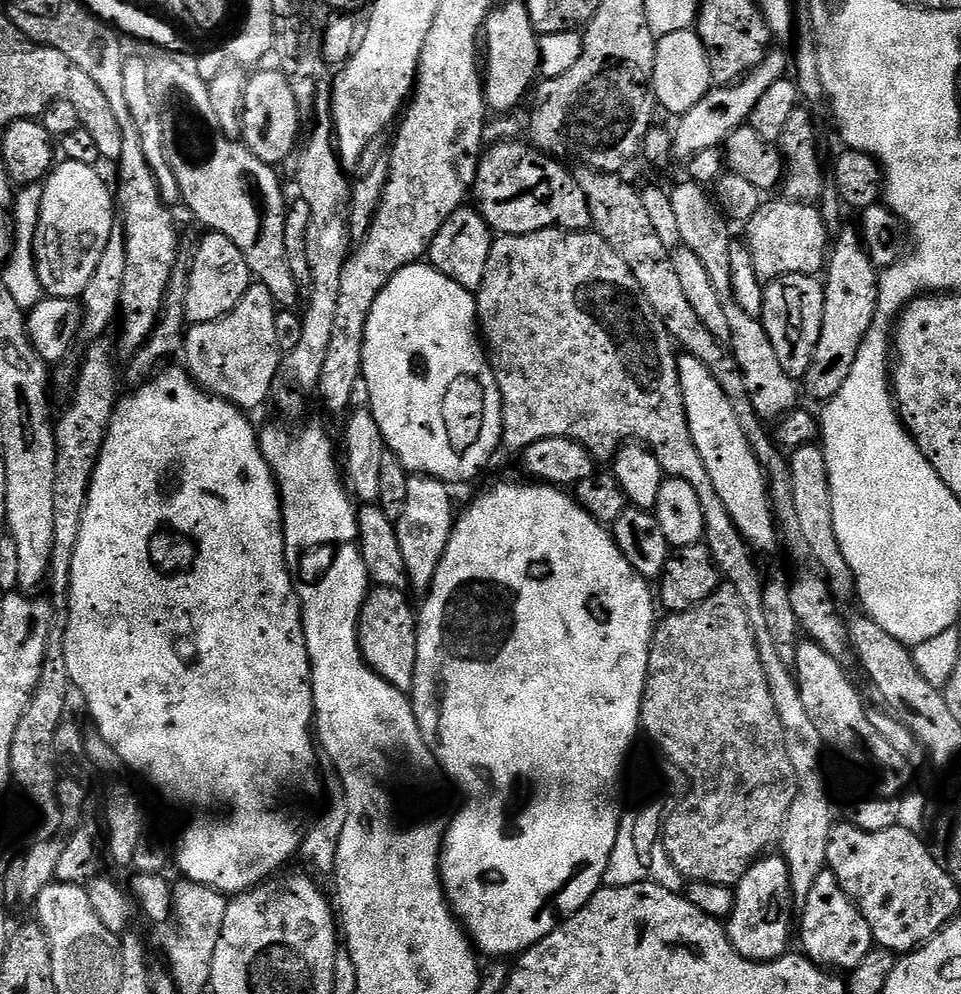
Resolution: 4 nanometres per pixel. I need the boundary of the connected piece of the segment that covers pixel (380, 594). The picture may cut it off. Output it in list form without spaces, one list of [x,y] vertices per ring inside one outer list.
[[[373,587],[363,604],[359,618],[359,646],[365,662],[381,678],[390,682],[400,692],[409,693],[417,666],[418,618],[408,604],[405,591],[396,588]]]

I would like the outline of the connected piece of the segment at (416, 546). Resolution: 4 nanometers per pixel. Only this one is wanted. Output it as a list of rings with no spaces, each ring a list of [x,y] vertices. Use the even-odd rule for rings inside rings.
[[[430,474],[414,476],[406,484],[404,504],[395,525],[398,546],[401,547],[402,558],[405,559],[409,589],[411,595],[414,598],[416,596],[418,600],[427,596],[429,589],[432,588],[433,576],[452,536],[452,525],[456,518],[454,512],[452,516],[449,491],[451,489],[445,481],[440,481]]]

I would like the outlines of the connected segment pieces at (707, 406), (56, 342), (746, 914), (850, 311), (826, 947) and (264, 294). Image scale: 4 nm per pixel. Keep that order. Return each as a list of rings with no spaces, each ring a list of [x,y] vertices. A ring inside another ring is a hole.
[[[685,357],[677,368],[691,440],[706,466],[706,474],[710,474],[710,482],[714,482],[714,490],[718,490],[718,498],[722,498],[722,506],[726,506],[726,514],[749,549],[757,553],[770,551],[778,544],[778,529],[772,511],[768,477],[754,457],[753,448],[738,423],[729,397],[715,378],[693,358]]]
[[[65,159],[64,164],[57,163],[48,172],[42,187],[42,206],[40,207],[40,221],[36,231],[36,269],[38,282],[42,282],[45,293],[49,297],[57,296],[60,300],[45,298],[38,302],[27,313],[28,338],[34,350],[48,366],[56,366],[72,348],[72,343],[80,336],[80,324],[84,321],[81,305],[72,299],[83,297],[86,282],[94,274],[94,266],[98,266],[98,258],[102,258],[102,250],[106,242],[110,242],[110,234],[114,227],[112,208],[114,210],[114,192],[102,177],[96,173],[97,169],[82,162]]]
[[[765,855],[753,863],[752,867],[745,872],[743,878],[737,881],[735,887],[734,906],[732,915],[726,920],[728,939],[733,941],[737,949],[748,948],[784,948],[788,944],[788,935],[793,935],[794,920],[792,924],[792,883],[790,882],[788,864],[783,855]]]
[[[841,227],[835,233],[834,243],[830,248],[830,255],[826,261],[826,277],[824,285],[824,309],[822,310],[822,334],[818,334],[818,346],[814,346],[814,354],[810,358],[810,366],[802,377],[804,388],[819,402],[827,402],[842,390],[842,382],[850,378],[850,369],[858,358],[858,346],[866,338],[866,334],[872,329],[872,320],[876,317],[876,303],[880,293],[878,270],[870,262],[868,249],[862,243],[862,237],[855,227]]]
[[[824,878],[817,880],[814,890],[810,890],[808,901],[803,905],[804,921],[798,924],[798,936],[800,932],[800,940],[805,948],[803,951],[815,964],[851,970],[863,962],[867,952],[872,951],[872,931],[863,918],[857,919],[856,905],[845,896],[844,891],[831,883],[828,885],[826,881]],[[854,918],[857,924],[852,921]]]
[[[259,282],[222,318],[187,329],[182,349],[186,371],[205,392],[236,405],[241,410],[256,408],[272,395],[272,383],[278,374],[282,353],[274,335],[276,300]]]

